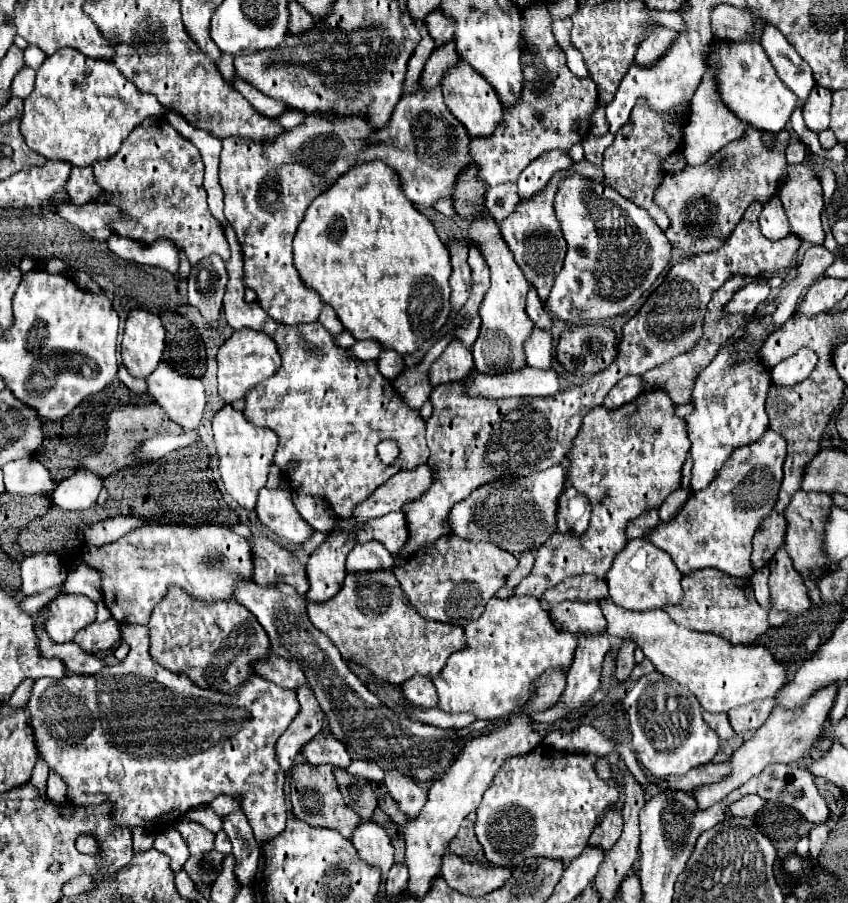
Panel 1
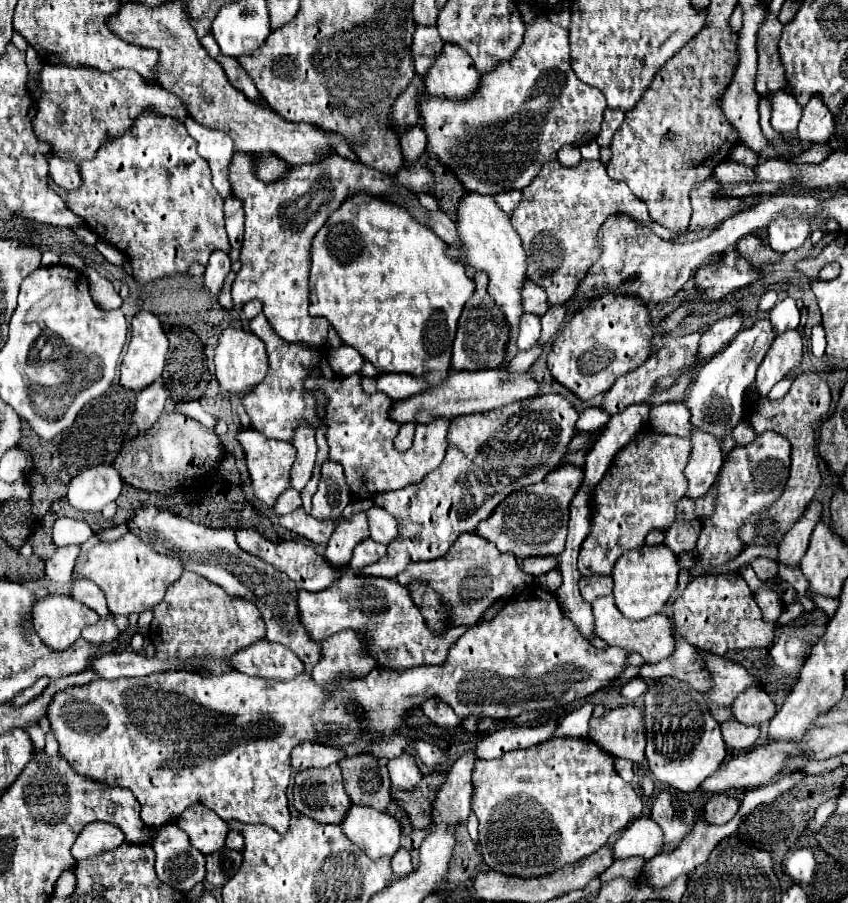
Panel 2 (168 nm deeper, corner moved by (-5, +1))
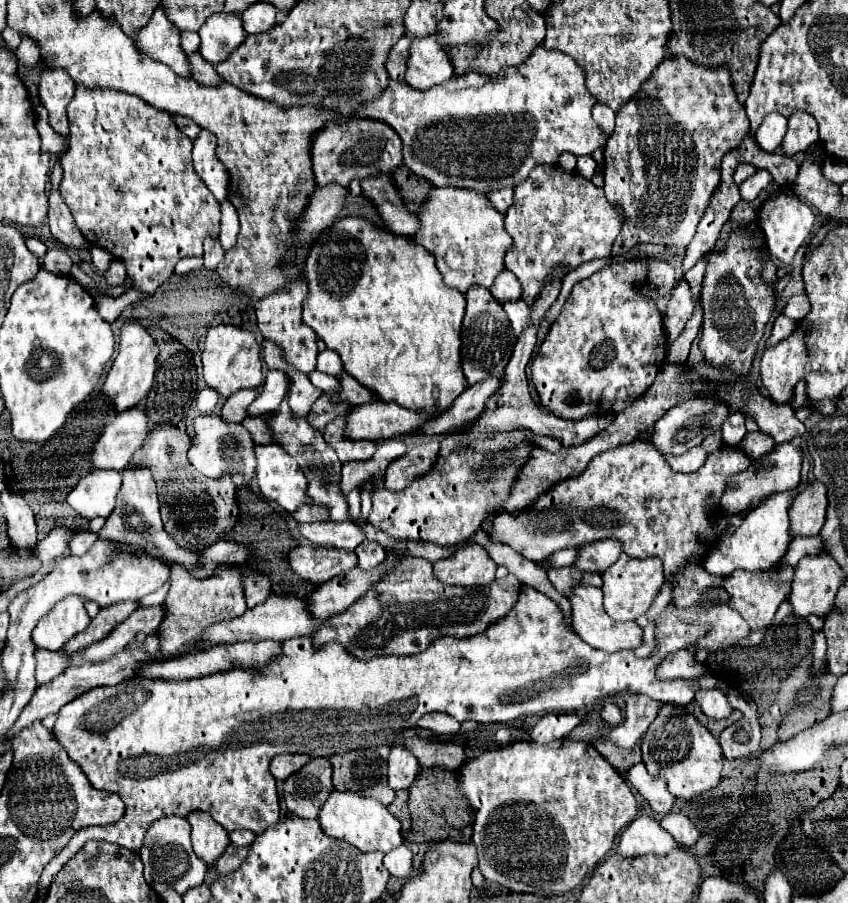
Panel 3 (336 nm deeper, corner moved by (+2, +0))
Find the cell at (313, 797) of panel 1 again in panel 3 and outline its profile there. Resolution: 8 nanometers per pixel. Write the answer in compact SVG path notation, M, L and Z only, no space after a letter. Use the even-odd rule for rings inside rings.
M314 758L284 782L286 806L300 818L318 818L320 808L332 790L330 762L326 758Z

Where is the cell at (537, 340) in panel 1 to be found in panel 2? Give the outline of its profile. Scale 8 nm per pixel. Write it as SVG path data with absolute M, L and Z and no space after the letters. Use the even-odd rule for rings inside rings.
M523 313L521 321L519 321L519 337L517 337L517 347L519 349L529 349L537 343L541 335L541 321L539 317L531 315L531 313Z

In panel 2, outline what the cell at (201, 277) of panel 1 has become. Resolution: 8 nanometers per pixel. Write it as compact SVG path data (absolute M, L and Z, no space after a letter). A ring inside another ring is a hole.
M213 251L211 253L211 259L207 263L207 269L205 269L205 287L217 297L219 295L219 289L227 277L227 273L231 271L231 259L227 253L223 251Z

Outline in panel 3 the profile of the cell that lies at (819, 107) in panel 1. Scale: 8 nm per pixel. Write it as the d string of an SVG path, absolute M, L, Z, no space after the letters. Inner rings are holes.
M794 112L788 118L788 132L782 140L782 148L788 156L806 152L808 146L818 142L818 122L808 112Z

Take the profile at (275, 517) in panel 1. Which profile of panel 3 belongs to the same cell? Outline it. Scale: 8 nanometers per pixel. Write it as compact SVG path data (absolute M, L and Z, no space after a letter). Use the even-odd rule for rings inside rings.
M312 522L298 524L300 534L316 546L354 550L364 542L364 532L354 522Z

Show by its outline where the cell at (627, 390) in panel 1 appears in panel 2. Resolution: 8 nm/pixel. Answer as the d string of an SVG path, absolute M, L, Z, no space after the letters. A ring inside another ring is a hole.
M589 407L579 415L579 421L575 423L577 433L589 433L593 429L599 429L607 421L607 413L599 407Z

